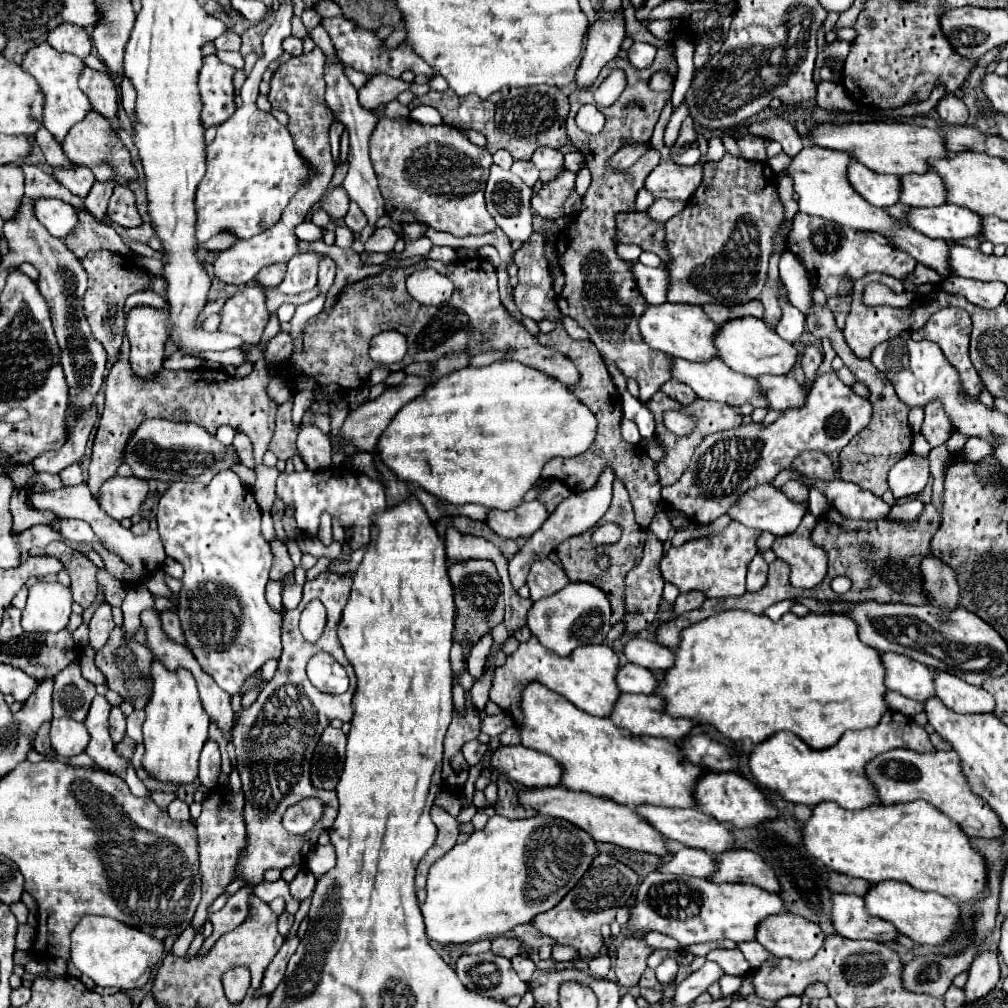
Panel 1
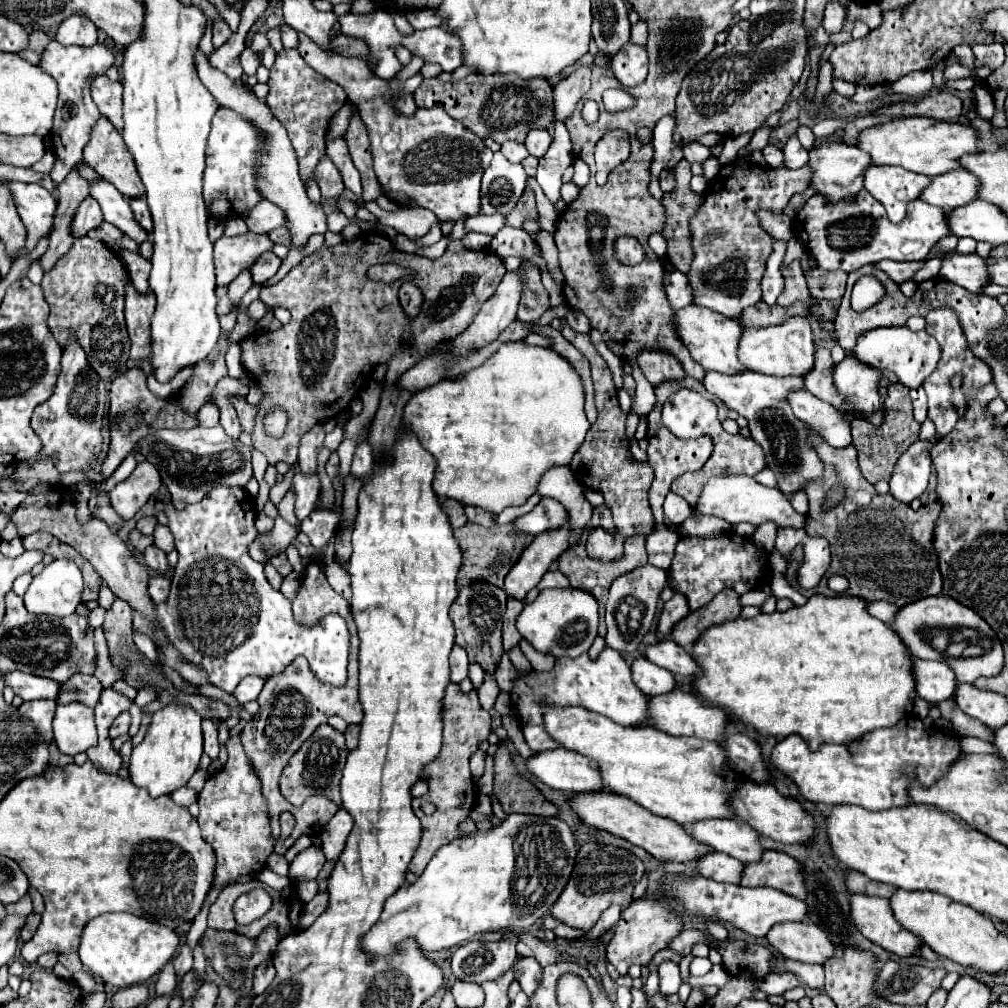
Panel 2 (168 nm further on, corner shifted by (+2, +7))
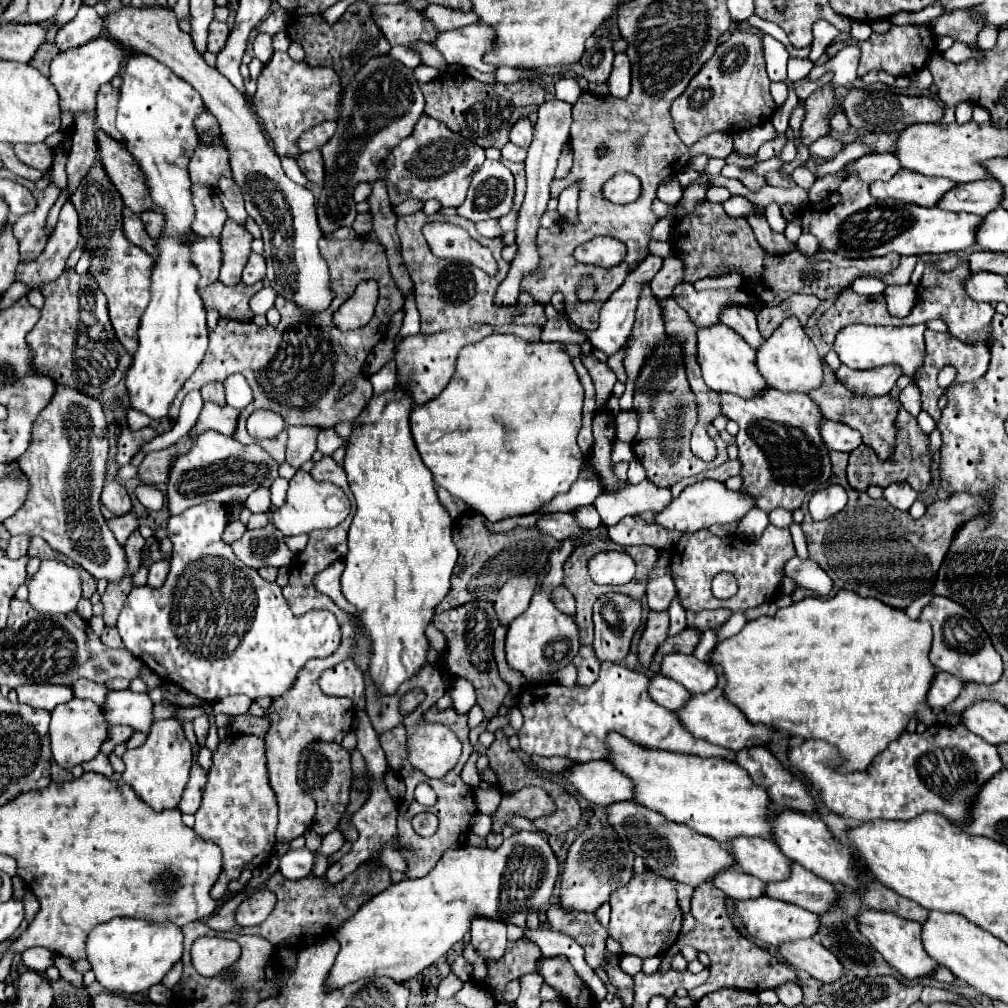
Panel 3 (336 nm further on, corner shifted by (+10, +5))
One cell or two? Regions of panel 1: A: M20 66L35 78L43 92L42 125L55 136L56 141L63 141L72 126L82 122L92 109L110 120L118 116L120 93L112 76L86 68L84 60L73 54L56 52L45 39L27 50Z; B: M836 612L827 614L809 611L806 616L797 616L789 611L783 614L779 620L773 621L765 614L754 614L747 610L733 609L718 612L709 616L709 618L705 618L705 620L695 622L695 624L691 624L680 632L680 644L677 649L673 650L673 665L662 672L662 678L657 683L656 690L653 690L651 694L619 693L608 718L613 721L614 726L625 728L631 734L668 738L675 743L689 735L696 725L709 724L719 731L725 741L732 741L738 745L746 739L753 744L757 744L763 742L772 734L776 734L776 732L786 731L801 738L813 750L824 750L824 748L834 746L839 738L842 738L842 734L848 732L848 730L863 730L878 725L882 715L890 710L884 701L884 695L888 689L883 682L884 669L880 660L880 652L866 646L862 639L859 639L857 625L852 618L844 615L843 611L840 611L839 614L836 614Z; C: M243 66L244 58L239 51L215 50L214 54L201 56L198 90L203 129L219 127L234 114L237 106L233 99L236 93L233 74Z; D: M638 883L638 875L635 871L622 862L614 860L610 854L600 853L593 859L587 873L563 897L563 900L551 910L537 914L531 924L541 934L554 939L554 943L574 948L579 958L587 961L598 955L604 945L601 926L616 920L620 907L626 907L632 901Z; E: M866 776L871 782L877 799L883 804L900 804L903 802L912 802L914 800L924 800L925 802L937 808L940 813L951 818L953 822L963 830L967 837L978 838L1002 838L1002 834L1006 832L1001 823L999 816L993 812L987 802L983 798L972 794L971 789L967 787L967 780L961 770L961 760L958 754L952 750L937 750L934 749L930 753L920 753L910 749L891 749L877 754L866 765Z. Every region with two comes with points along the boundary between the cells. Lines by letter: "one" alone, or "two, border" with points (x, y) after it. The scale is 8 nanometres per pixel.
A: two, border (85, 66), (78, 76), (77, 85), (85, 94), (92, 108)
B: two, border (652, 694), (661, 699), (663, 710), (666, 713), (672, 717), (686, 717), (696, 724)
C: two, border (214, 54), (223, 62), (232, 65), (236, 69)
D: one
E: one

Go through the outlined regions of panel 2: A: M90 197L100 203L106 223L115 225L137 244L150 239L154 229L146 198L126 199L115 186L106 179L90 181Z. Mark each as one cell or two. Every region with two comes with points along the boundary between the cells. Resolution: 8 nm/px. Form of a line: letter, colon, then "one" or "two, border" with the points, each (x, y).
A: two, border (129, 200), (128, 203), (135, 220), (149, 236)

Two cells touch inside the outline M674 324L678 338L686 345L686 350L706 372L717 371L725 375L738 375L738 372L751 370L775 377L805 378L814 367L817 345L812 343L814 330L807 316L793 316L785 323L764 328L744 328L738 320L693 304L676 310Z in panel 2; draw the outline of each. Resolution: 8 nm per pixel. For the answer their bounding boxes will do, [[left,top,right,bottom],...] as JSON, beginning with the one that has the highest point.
[[674,304,748,375],[738,316,817,377]]

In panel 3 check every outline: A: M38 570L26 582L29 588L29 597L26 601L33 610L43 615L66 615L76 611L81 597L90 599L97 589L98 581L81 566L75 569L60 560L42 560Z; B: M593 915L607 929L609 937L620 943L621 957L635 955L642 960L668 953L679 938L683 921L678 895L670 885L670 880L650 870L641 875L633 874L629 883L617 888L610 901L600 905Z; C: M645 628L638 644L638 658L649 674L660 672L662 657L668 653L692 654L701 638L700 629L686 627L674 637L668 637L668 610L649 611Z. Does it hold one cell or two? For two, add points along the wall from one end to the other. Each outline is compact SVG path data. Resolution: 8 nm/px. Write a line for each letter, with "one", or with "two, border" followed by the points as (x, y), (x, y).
A: two, border (77, 568), (81, 580), (82, 596)
B: two, border (608, 901), (610, 918), (607, 928)
C: two, border (668, 638), (653, 654), (648, 669)

